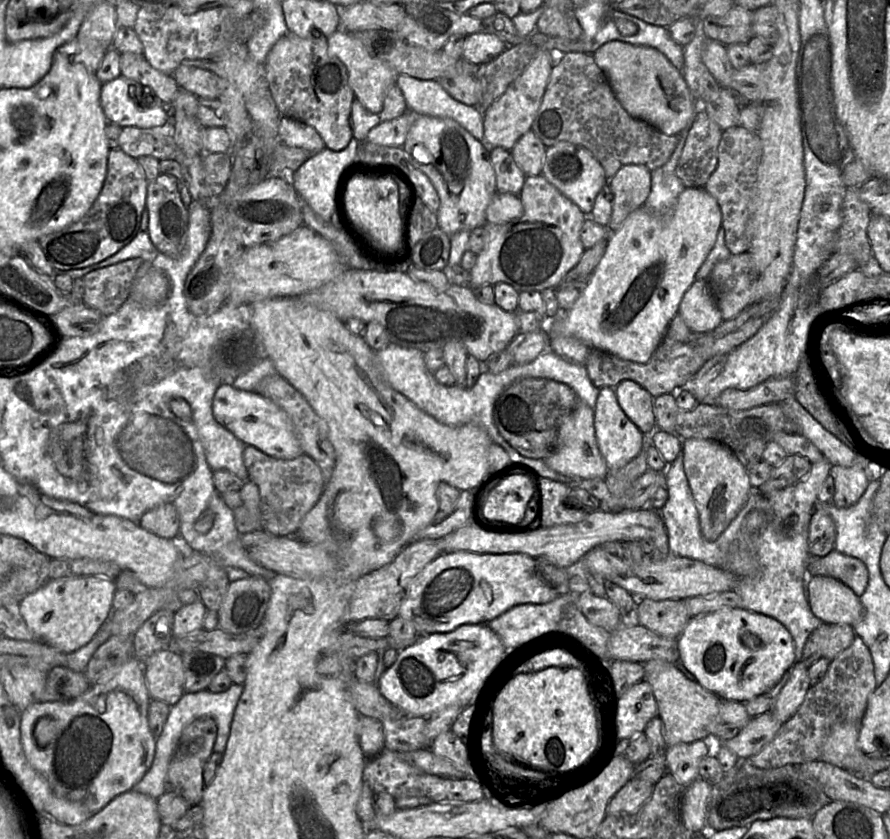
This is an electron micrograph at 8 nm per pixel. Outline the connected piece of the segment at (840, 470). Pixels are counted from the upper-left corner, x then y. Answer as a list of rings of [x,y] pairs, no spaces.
[[[862,465],[832,466],[835,493],[832,504],[838,508],[849,508],[864,494],[869,480]]]

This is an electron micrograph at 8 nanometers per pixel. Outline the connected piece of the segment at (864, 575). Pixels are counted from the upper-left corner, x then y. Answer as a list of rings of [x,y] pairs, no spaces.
[[[835,550],[816,559],[810,556],[806,568],[808,577],[831,577],[848,587],[859,598],[868,585],[868,571],[863,562]]]

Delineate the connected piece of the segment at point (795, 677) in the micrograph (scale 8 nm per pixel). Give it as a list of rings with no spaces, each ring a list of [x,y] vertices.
[[[802,660],[789,670],[789,678],[776,698],[770,712],[783,724],[787,722],[802,704],[810,688],[808,668]]]

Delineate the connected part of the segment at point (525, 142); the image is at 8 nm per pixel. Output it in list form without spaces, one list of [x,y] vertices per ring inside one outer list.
[[[530,129],[513,146],[511,154],[526,176],[542,175],[547,147]]]

